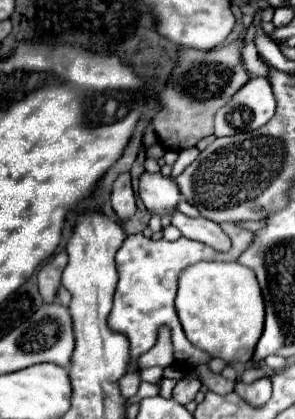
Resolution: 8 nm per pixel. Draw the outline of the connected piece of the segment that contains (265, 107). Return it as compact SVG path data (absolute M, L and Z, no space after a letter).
M250 79L228 105L216 113L216 137L236 135L242 131L254 131L266 125L276 111L272 85L268 79Z

